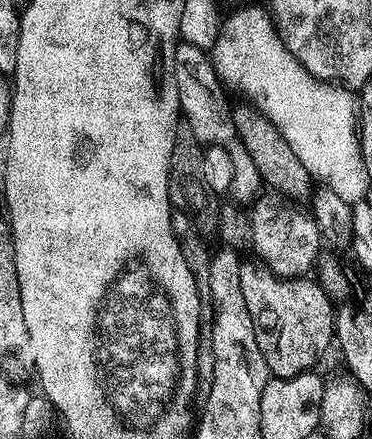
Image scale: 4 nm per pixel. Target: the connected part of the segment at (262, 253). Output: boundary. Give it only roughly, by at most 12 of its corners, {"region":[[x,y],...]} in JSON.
{"region":[[281,197],[249,207],[250,245],[278,278],[305,278],[318,225]]}

